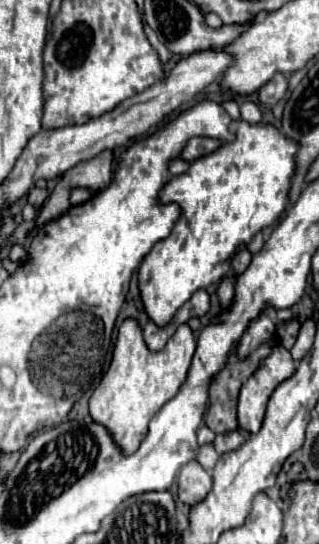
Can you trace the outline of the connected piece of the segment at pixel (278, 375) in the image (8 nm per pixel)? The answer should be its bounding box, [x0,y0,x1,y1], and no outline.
[238,345,296,435]

